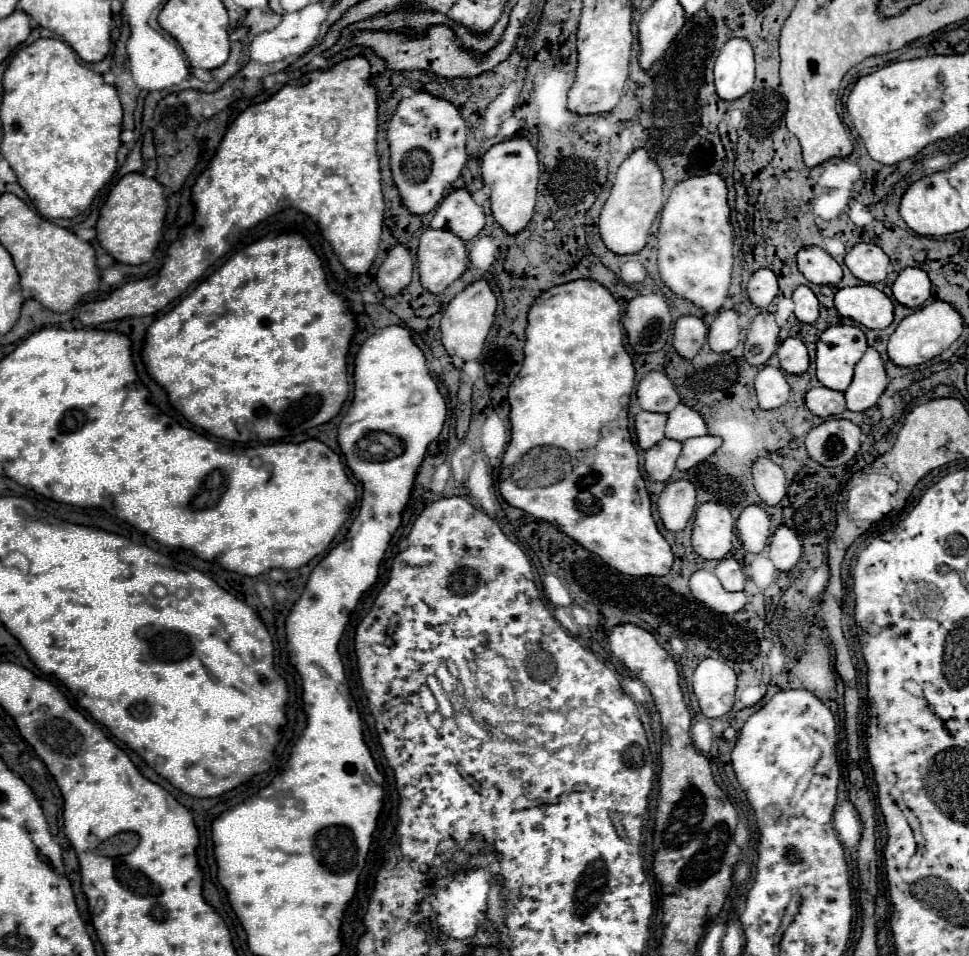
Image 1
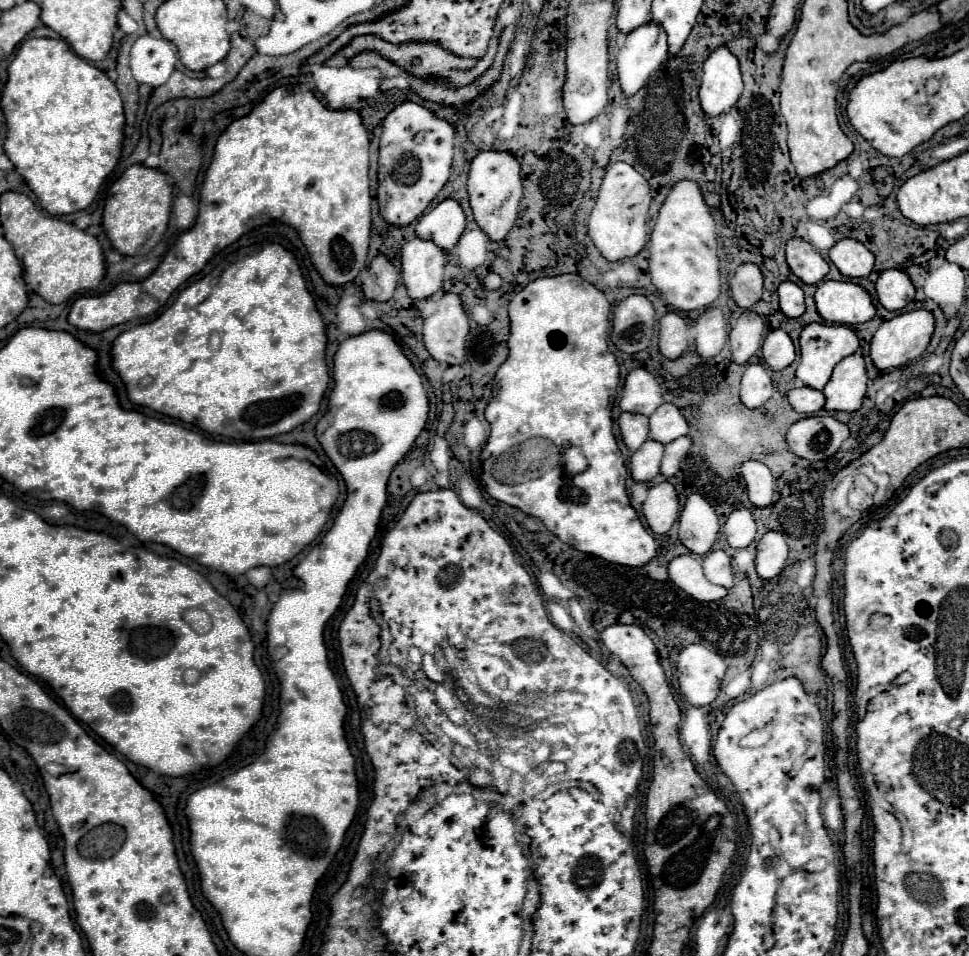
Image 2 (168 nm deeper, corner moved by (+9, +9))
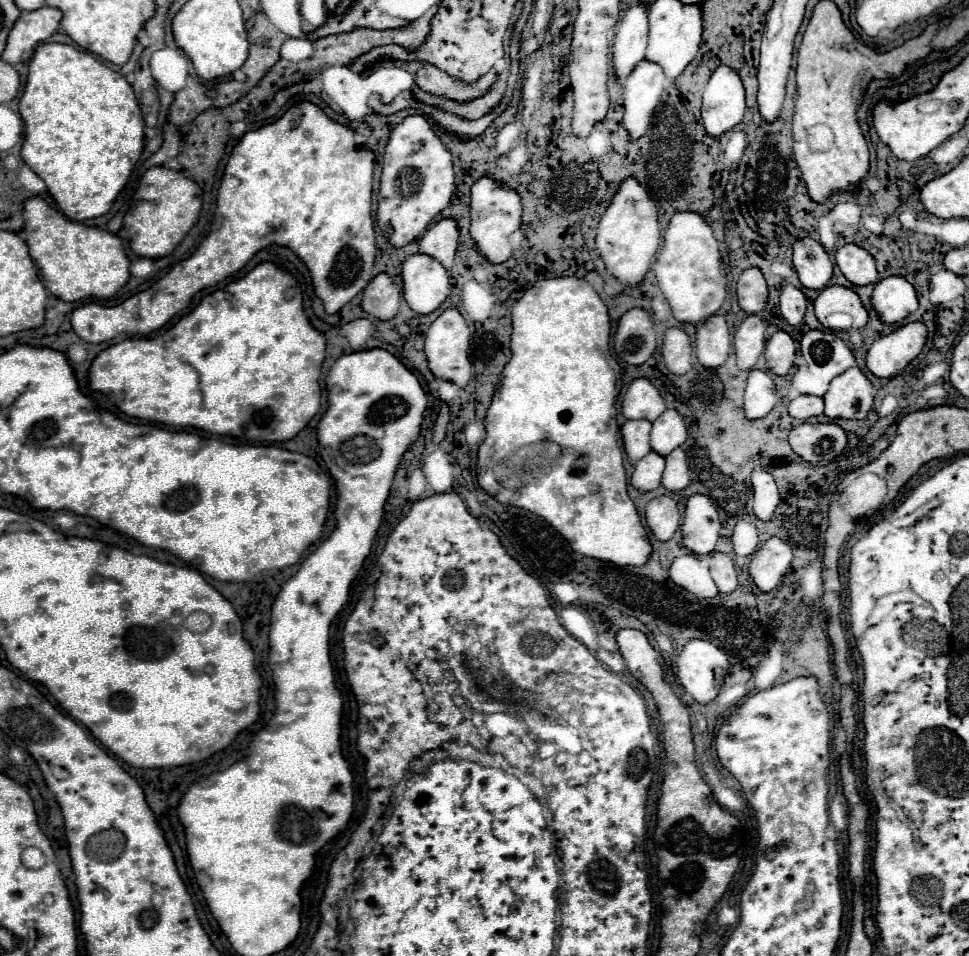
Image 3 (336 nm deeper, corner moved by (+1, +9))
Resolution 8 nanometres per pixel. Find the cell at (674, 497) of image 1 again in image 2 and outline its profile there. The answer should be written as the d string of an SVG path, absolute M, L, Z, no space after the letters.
M661 482L661 484L653 486L653 488L649 488L647 500L643 502L643 516L647 520L647 526L655 534L665 534L673 526L673 522L679 516L679 500L677 500L677 492L675 492L675 488L673 488L671 482Z

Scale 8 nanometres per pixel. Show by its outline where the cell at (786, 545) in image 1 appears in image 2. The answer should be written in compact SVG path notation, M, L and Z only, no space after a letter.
M767 532L757 542L757 556L755 556L757 576L763 580L771 580L785 568L785 564L787 564L785 536L779 532Z

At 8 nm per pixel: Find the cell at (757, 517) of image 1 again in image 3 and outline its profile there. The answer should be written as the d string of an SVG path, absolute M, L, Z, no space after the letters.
M739 520L735 524L731 542L733 542L733 550L735 550L737 556L749 556L749 554L753 554L757 550L757 546L759 546L757 526L753 522L749 522L749 520Z

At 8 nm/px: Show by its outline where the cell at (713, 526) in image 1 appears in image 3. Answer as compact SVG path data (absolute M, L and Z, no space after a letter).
M703 494L689 496L681 526L683 546L695 554L709 554L719 540L719 528L719 512L713 502Z

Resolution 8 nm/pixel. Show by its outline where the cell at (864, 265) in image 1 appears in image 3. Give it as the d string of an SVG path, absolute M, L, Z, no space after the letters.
M845 244L835 252L835 262L843 276L855 284L865 286L877 282L877 266L875 258L857 244Z

